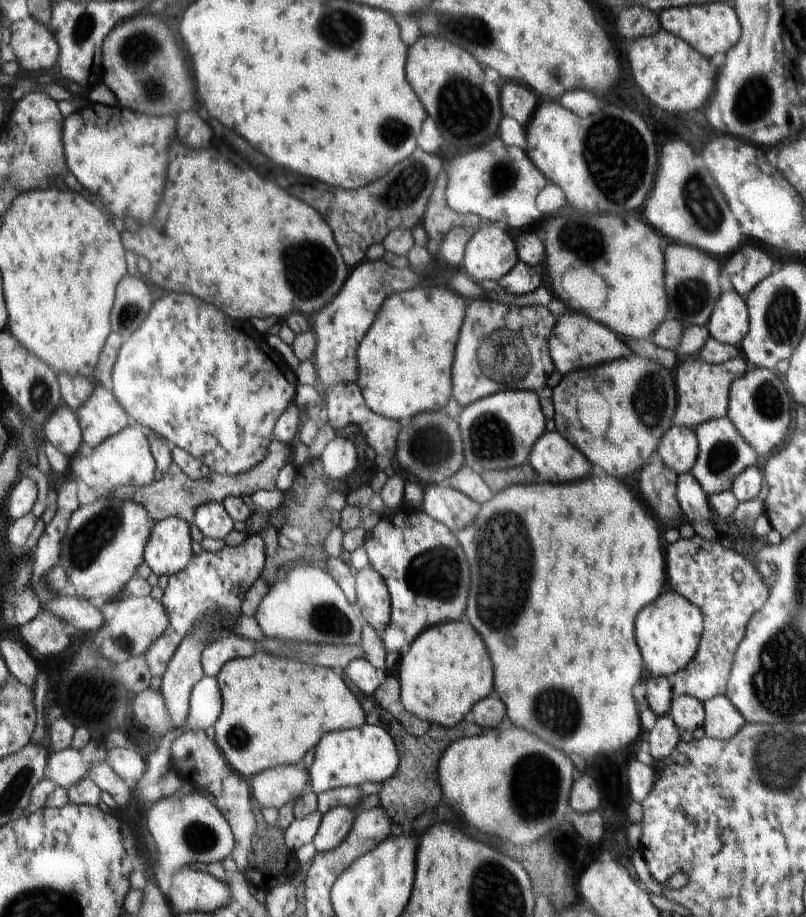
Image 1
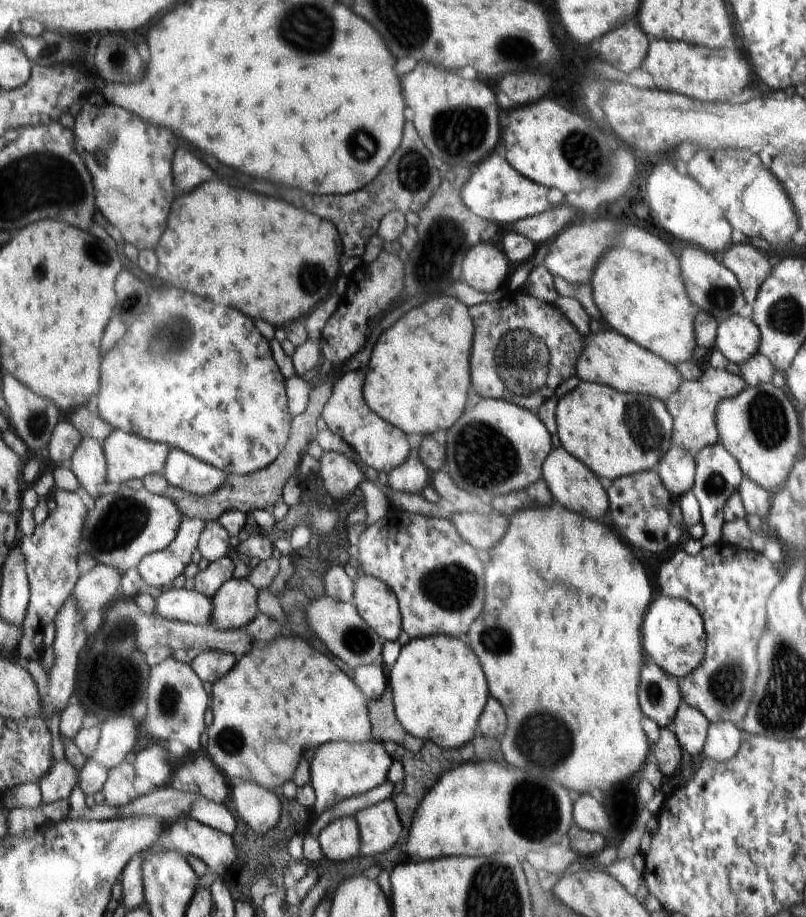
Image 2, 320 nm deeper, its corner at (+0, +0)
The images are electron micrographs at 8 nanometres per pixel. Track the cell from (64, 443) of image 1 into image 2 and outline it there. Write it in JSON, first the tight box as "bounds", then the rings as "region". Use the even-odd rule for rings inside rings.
{"bounds":[49,418,82,464],"region":[[[68,418],[58,422],[49,442],[50,459],[57,464],[69,464],[74,450],[78,448],[82,436]]]}

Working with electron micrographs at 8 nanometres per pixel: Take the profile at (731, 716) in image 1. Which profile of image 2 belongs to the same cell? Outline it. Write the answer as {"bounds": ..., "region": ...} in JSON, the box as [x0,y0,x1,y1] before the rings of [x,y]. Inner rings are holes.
{"bounds":[702,721,741,763],"region":[[[729,721],[711,723],[702,757],[720,763],[733,760],[741,749],[741,731],[740,726]]]}

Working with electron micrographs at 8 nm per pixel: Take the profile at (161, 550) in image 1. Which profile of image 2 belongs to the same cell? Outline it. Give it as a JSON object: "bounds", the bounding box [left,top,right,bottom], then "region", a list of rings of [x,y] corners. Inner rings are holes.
{"bounds":[137,518,205,590],"region":[[[185,518],[173,543],[167,549],[153,553],[141,562],[137,570],[146,589],[156,587],[166,590],[172,587],[176,577],[184,574],[185,568],[191,564],[192,554],[197,550],[205,524],[200,518]]]}

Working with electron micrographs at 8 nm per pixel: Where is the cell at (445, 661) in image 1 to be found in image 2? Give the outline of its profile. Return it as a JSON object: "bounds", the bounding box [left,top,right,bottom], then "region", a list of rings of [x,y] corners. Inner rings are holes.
{"bounds":[389,635,489,749],"region":[[[434,635],[412,639],[401,648],[390,670],[389,684],[397,718],[405,730],[446,749],[469,745],[474,738],[474,728],[479,726],[478,718],[489,703],[484,668],[476,652],[457,637]]]}

